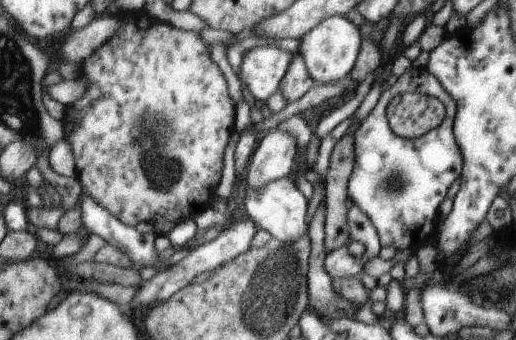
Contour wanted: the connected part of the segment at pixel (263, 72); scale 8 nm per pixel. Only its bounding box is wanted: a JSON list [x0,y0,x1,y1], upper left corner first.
[239,45,295,104]

